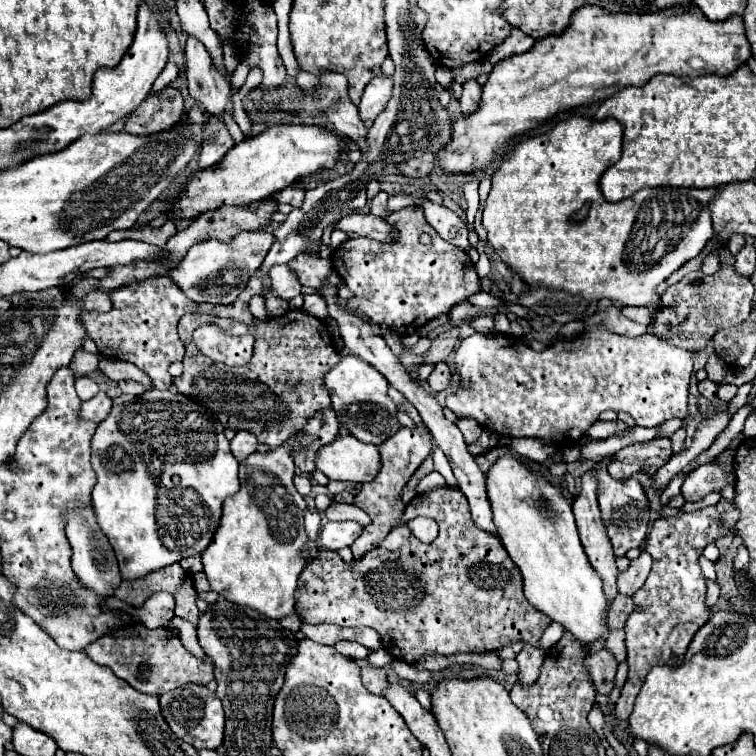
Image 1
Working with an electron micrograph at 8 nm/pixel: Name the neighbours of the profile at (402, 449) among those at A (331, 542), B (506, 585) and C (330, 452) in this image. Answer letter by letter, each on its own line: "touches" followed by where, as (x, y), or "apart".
A: touches (358, 537)
B: touches (385, 537)
C: touches (380, 466)

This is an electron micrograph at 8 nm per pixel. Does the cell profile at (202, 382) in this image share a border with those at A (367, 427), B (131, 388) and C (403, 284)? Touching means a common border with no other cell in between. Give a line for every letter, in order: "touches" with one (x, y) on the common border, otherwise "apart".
A: touches (324, 382)
B: apart
C: apart

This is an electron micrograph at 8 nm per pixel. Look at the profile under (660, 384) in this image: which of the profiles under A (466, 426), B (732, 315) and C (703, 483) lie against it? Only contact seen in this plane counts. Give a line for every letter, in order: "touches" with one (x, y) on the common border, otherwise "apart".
A: touches (474, 419)
B: touches (671, 343)
C: apart

